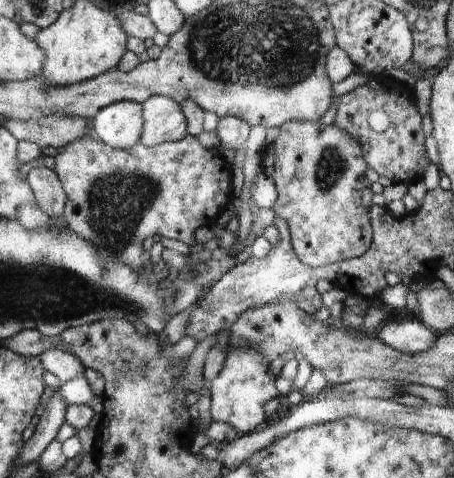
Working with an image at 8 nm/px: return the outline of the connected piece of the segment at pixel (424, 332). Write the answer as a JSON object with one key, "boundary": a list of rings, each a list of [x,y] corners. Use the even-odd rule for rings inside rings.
{"boundary":[[[386,321],[376,336],[404,354],[419,355],[433,347],[437,333],[421,321]]]}

